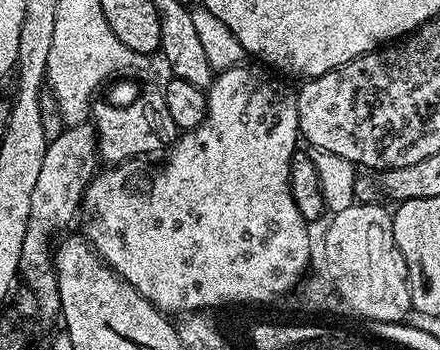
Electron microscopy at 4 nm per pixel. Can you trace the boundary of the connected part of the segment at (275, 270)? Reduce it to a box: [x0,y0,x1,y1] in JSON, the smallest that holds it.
[80,68,312,314]

